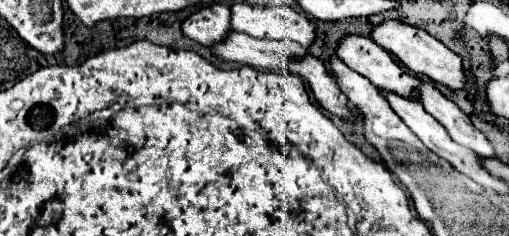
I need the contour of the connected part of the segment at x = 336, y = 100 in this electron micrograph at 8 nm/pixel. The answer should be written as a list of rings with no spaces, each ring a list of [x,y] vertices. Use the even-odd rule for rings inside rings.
[[[305,54],[305,58],[297,58],[297,62],[289,62],[289,66],[285,66],[285,70],[289,74],[303,76],[311,84],[311,90],[323,108],[327,108],[335,116],[341,116],[349,124],[353,122],[357,112],[349,112],[347,98],[341,94],[341,90],[337,90],[335,80],[331,78],[331,74],[325,70],[325,66],[315,56]]]

